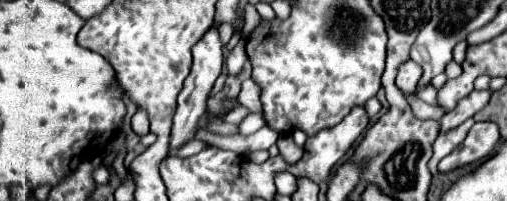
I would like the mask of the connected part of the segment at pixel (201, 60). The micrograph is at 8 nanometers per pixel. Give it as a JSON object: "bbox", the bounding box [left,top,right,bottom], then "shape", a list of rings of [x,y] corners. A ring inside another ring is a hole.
{"bbox":[169,26,223,148],"shape":[[[211,26],[209,32],[205,32],[205,36],[201,38],[201,42],[197,42],[193,46],[193,66],[191,66],[191,74],[185,78],[183,90],[179,92],[179,98],[177,98],[177,110],[173,116],[173,130],[171,130],[169,148],[179,148],[181,144],[193,140],[197,120],[205,114],[207,96],[215,84],[215,78],[221,74],[221,68],[223,68],[223,50],[221,48],[223,48],[223,44],[219,40],[219,28],[217,26]]]}

